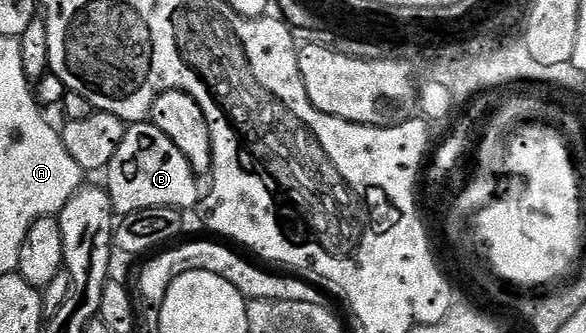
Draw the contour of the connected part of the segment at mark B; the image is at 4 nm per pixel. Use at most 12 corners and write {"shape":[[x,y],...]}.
{"shape":[[152,122],[109,163],[118,217],[198,207],[197,173]]}

